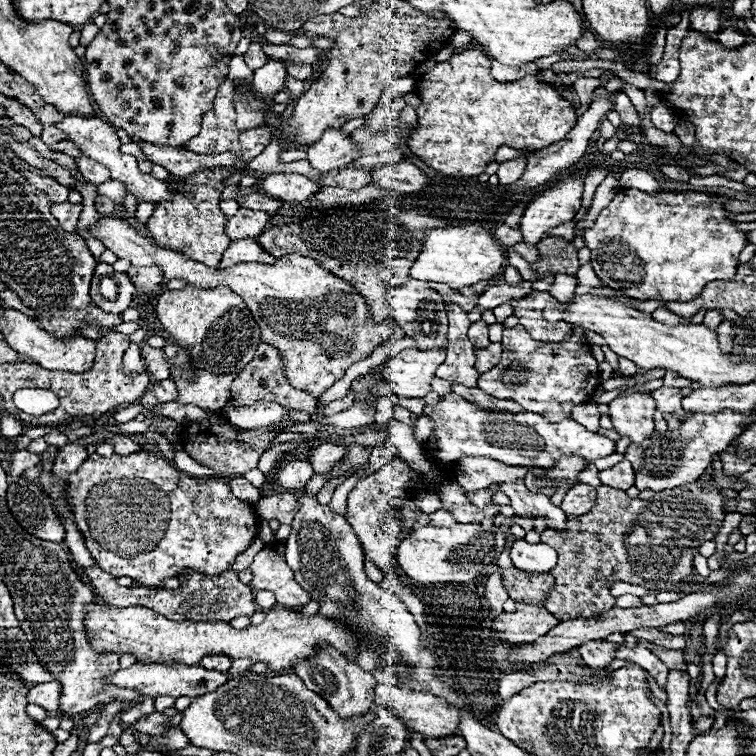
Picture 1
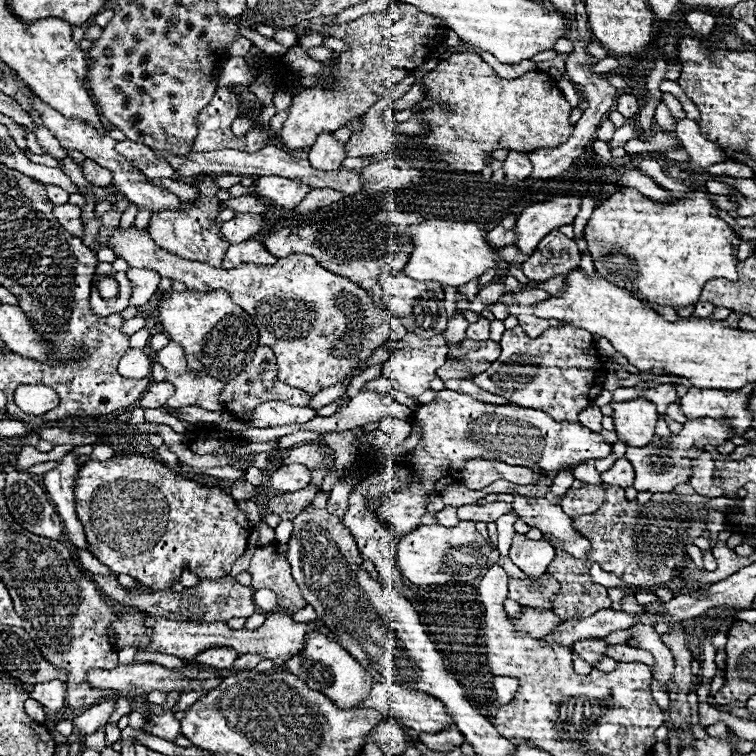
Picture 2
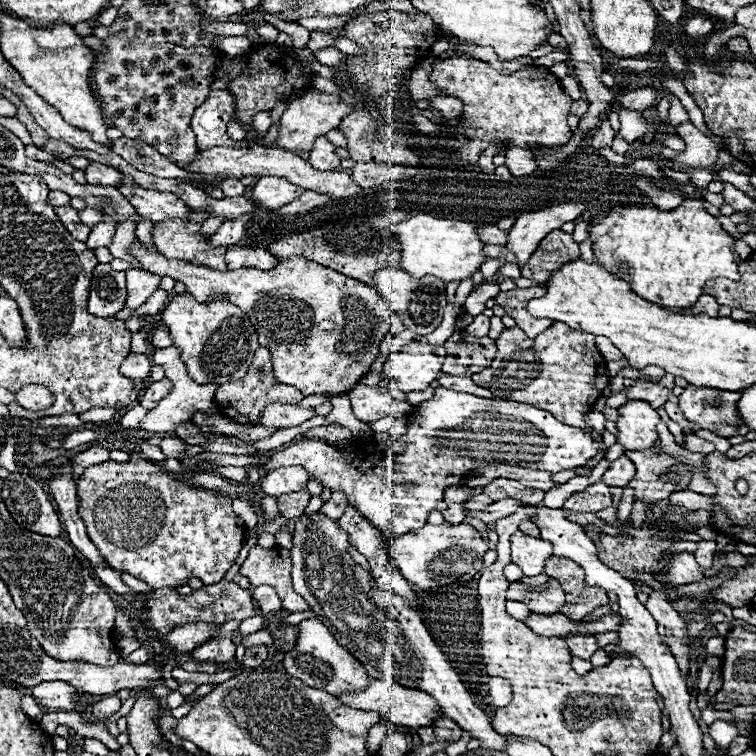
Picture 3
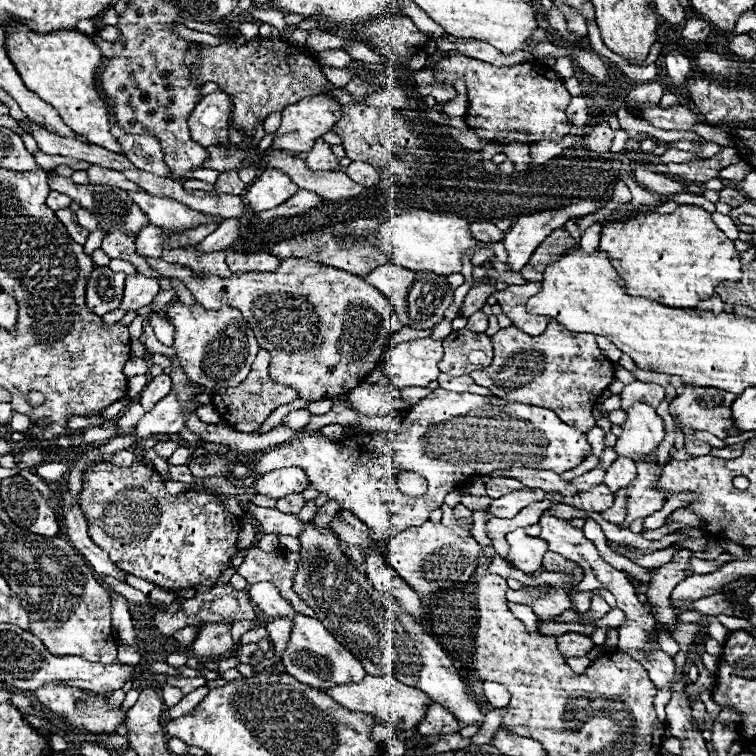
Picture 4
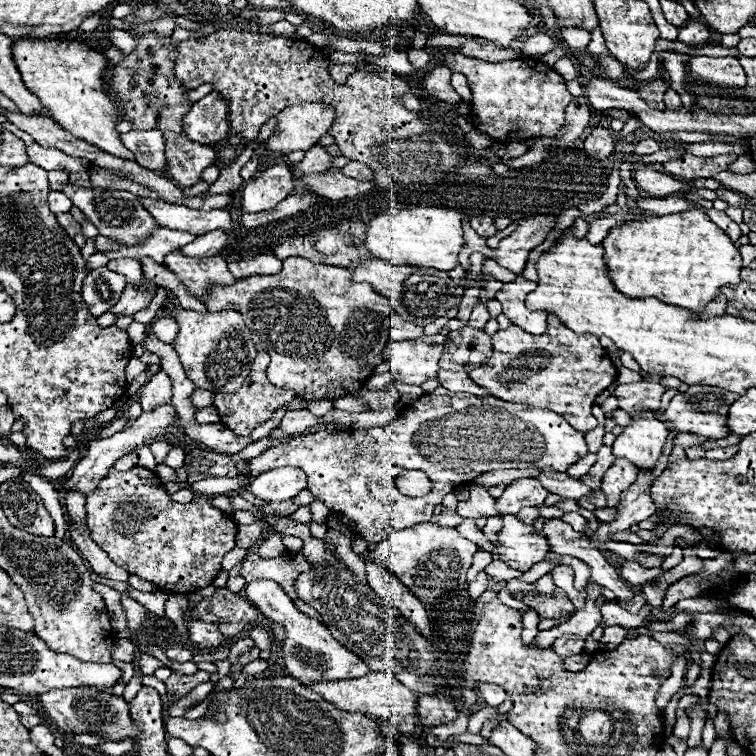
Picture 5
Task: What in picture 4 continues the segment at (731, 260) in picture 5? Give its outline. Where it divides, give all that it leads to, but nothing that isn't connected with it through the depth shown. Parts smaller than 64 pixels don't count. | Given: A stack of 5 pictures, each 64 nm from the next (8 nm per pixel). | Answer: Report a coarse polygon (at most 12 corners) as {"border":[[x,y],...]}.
{"border":[[710,212],[604,220],[626,292],[694,308],[740,254]]}

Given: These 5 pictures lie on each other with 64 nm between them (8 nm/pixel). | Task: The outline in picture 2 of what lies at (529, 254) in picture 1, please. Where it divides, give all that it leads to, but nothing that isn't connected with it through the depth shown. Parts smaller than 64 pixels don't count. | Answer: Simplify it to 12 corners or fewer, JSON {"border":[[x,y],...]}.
{"border":[[518,246],[496,248],[498,256],[506,262],[526,262],[526,254]]}

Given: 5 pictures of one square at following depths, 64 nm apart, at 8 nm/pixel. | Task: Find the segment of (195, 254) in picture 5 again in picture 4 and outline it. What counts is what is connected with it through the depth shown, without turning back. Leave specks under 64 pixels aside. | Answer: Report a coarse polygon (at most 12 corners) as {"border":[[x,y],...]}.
{"border":[[238,218],[224,220],[196,248],[214,252],[240,236]]}

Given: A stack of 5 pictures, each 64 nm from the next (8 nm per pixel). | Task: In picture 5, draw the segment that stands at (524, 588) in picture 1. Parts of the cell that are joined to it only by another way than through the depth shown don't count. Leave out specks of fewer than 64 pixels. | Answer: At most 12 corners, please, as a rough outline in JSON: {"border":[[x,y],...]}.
{"border":[[556,588],[550,594],[510,592],[534,608],[540,618],[558,618],[574,612],[566,592]]}

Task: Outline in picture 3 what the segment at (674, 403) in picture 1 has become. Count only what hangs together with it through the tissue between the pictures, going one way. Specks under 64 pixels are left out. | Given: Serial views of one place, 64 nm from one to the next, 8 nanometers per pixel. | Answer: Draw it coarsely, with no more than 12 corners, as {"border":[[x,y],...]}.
{"border":[[652,382],[628,388],[628,400],[646,400],[656,410],[666,404],[668,388]]}

